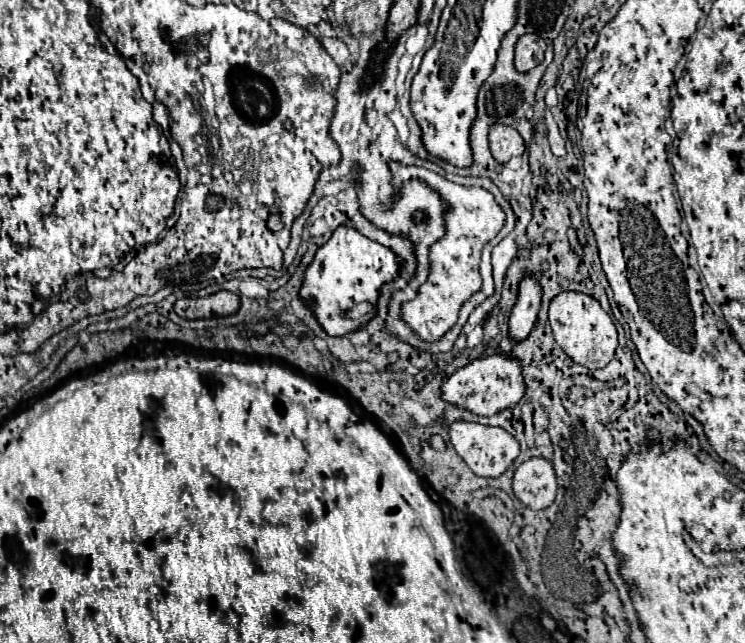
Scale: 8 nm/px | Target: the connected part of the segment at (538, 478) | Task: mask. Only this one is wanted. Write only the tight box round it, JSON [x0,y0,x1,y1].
[513,457,557,509]

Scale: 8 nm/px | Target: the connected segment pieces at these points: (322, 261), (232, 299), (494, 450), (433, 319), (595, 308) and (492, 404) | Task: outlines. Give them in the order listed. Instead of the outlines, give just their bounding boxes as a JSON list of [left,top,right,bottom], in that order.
[[301,225,401,337],[175,291,239,319],[449,421,519,477],[391,163,505,341],[549,291,617,369],[443,353,525,415]]

